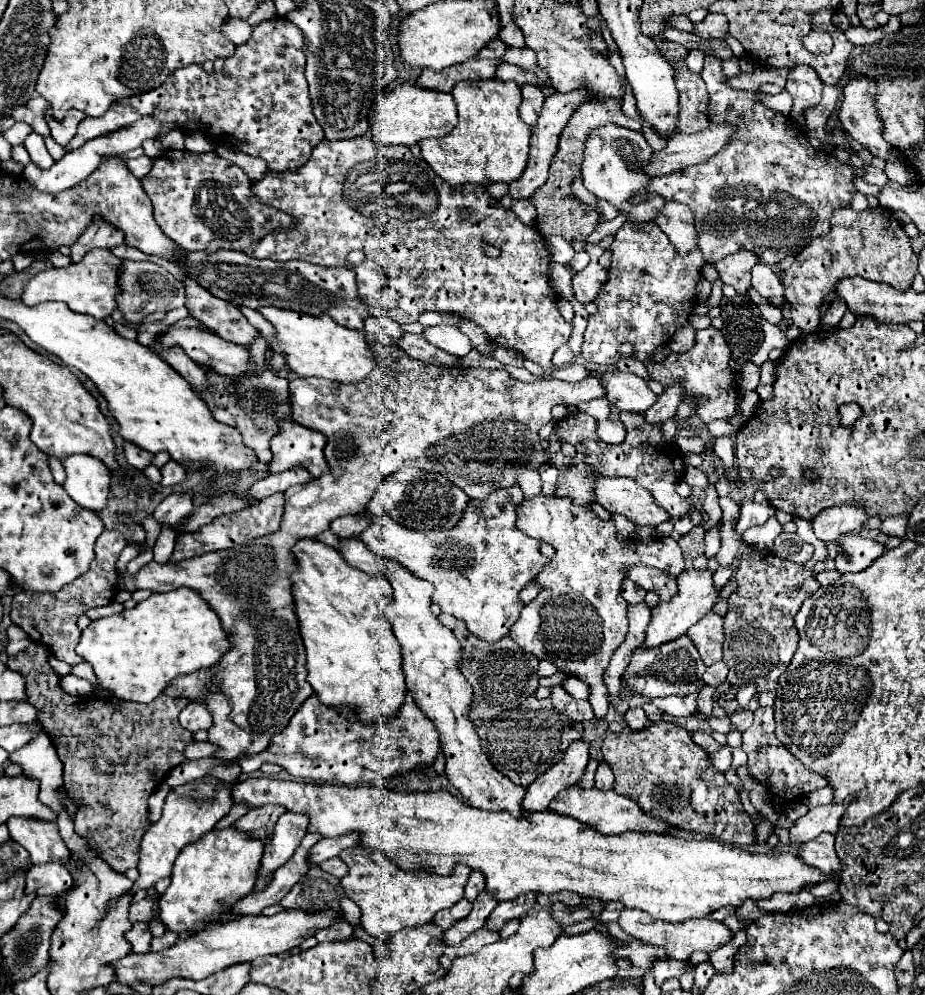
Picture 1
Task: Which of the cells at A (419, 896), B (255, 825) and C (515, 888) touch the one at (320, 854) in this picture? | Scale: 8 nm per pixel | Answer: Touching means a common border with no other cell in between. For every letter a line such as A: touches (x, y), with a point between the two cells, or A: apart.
A: touches (345, 848)
B: apart
C: touches (342, 835)

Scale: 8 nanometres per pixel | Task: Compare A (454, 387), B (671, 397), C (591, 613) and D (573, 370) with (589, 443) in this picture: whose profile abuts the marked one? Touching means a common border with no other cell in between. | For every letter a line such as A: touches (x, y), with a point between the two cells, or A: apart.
A: touches (546, 453)
B: touches (649, 423)
C: touches (572, 501)
D: apart

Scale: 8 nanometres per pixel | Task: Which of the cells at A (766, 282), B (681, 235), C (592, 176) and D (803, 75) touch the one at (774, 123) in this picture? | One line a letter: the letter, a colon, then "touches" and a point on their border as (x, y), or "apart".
A: touches (765, 263)
B: touches (693, 217)
C: touches (655, 193)
D: touches (795, 121)

